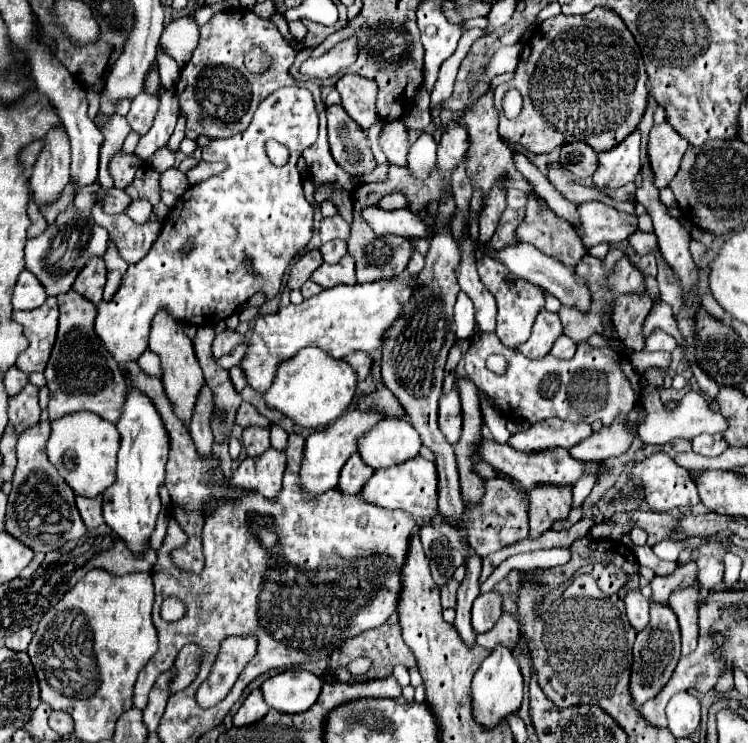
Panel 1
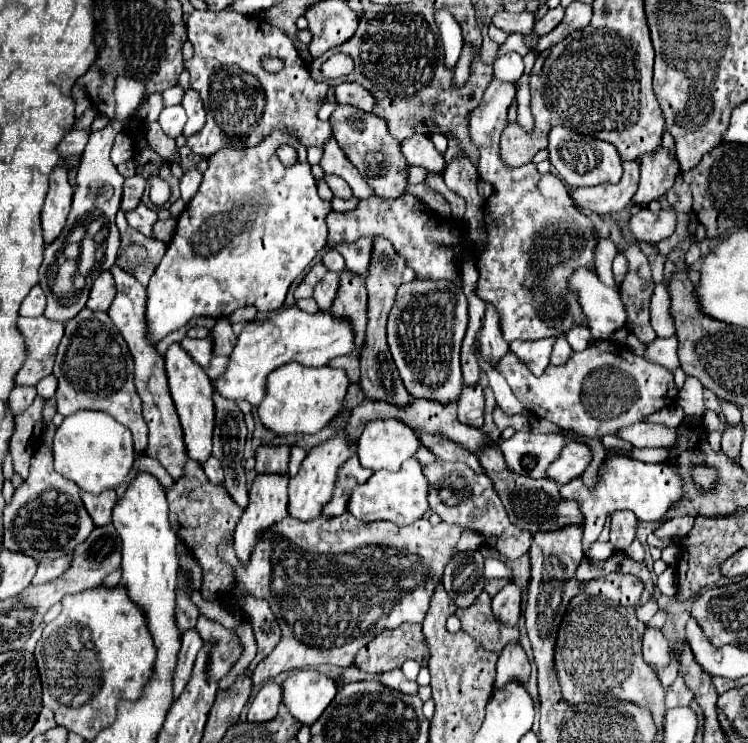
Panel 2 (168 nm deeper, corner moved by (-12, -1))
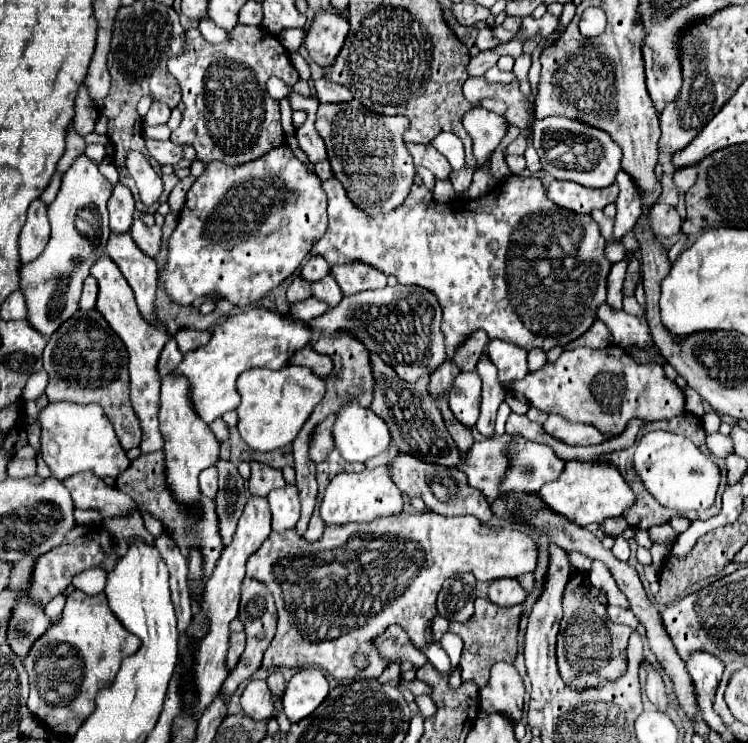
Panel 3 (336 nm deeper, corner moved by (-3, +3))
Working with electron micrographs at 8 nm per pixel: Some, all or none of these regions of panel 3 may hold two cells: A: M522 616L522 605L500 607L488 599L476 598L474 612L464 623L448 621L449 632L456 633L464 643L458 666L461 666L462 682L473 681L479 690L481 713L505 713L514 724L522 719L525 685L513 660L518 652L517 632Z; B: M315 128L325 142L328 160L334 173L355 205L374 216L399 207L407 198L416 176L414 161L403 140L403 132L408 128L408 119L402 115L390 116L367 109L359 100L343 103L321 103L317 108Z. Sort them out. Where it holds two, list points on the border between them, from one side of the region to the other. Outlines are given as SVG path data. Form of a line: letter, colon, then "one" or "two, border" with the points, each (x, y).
A: two, border (512, 663), (505, 661), (495, 662), (490, 667), (487, 681), (481, 688)
B: one

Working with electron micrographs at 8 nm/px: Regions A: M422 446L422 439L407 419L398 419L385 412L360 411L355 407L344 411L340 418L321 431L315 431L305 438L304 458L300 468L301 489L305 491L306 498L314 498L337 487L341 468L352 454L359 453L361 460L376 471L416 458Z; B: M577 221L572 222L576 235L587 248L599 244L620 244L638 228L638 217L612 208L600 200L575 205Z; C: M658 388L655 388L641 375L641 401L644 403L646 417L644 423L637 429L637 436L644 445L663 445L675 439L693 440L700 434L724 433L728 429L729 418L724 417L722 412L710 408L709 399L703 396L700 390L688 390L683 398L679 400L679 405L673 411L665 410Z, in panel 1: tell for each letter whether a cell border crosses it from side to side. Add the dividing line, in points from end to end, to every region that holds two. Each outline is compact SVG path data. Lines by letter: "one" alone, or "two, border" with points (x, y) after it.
A: two, border (392, 416), (378, 421), (356, 441), (357, 452)
B: one
C: one

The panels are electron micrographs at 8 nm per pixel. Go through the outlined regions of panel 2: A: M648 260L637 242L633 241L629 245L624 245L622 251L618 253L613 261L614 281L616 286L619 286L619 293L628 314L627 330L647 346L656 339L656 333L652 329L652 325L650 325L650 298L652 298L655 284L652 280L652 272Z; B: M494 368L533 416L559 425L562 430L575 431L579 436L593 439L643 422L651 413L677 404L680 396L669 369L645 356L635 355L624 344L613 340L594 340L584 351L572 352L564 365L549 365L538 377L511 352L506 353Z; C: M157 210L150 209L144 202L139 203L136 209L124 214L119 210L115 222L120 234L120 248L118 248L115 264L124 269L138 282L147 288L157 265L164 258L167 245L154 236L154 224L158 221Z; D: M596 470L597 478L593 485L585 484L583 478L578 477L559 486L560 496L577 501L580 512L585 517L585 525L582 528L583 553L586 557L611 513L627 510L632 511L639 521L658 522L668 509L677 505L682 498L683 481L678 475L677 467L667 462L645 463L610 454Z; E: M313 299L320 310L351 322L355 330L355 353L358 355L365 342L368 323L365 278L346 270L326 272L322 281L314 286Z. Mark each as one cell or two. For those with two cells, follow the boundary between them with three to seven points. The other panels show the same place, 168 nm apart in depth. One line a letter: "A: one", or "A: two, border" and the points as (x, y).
A: two, border (620, 252), (625, 256), (628, 268), (623, 280), (618, 285)
B: one
C: two, border (125, 214), (126, 220), (134, 228), (154, 238)
D: one
E: two, border (341, 273), (336, 288), (336, 295), (328, 311)

